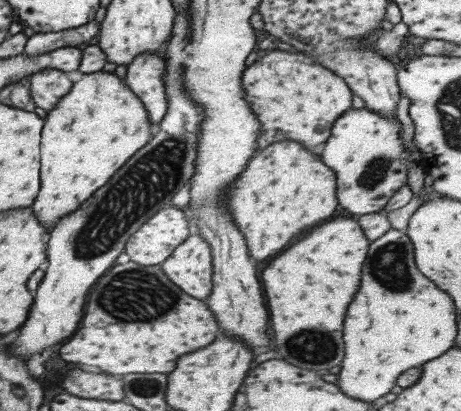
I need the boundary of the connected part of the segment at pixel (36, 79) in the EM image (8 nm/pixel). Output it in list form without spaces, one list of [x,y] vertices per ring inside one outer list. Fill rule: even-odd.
[[[43,68],[29,77],[29,94],[35,106],[49,111],[71,90],[72,82],[61,70]]]

